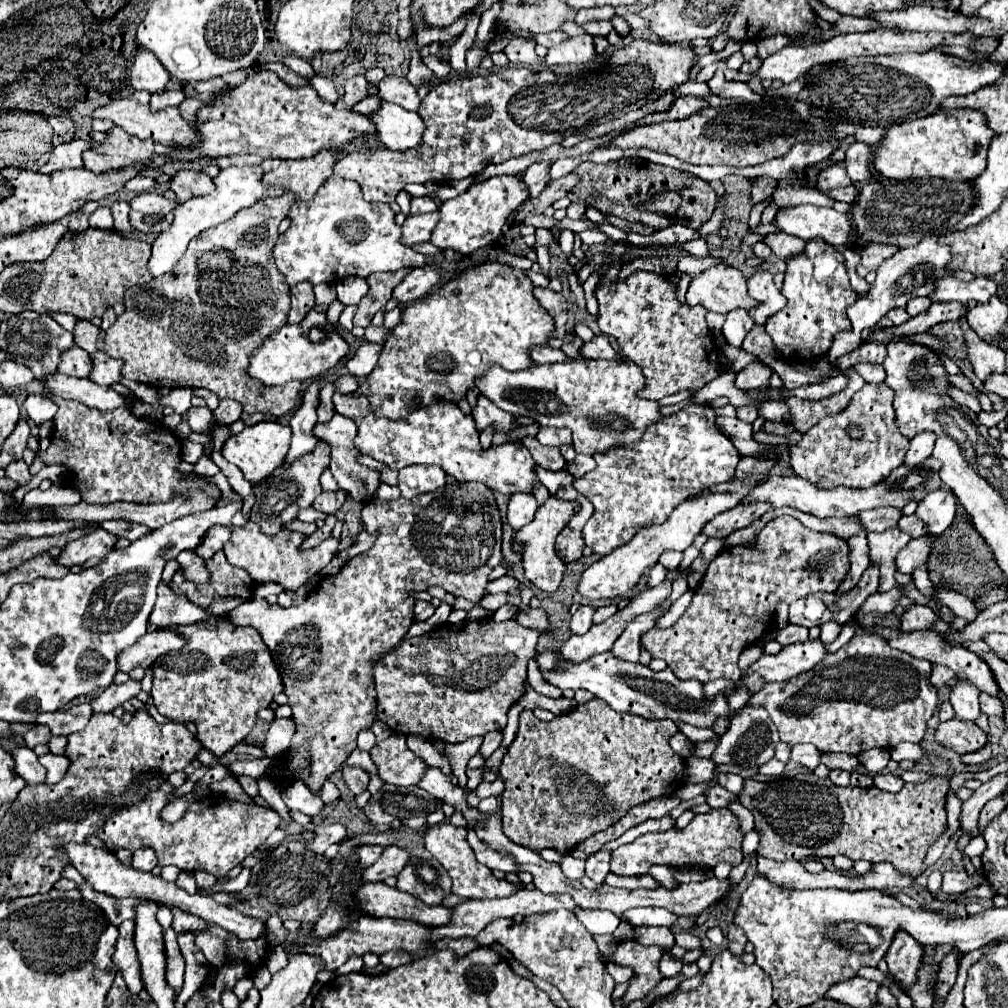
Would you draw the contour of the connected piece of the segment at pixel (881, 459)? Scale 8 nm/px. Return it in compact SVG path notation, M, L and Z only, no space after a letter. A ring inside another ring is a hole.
M865 384L851 400L851 404L841 412L833 414L829 418L823 418L817 426L813 426L809 432L803 434L801 442L791 448L791 466L797 470L797 474L809 482L813 482L817 488L833 488L833 486L847 486L847 488L867 488L873 486L889 476L889 472L903 464L905 452L909 448L909 440L899 434L895 426L895 412L893 412L893 390L889 386L881 384ZM849 426L857 426L861 430L861 438L853 440L847 432Z

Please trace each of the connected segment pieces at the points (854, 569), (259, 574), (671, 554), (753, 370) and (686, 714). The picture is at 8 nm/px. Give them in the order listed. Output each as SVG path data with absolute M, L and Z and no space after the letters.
M857 534L849 538L849 546L851 546L851 570L845 578L845 582L841 582L841 586L837 588L837 594L845 594L849 592L863 576L863 572L869 566L869 546L867 546L867 536L865 534Z
M247 522L241 528L233 528L231 540L223 546L223 552L233 566L247 570L255 582L259 582L259 584L261 582L277 582L285 590L297 590L331 562L331 558L337 554L337 544L339 544L337 538L327 538L317 548L299 552L301 542L303 542L301 532L281 530L281 534L267 536L267 534L261 534L257 530L257 526L253 526L253 522Z
M667 550L665 554L661 554L661 558L659 558L659 564L663 564L667 570L673 570L673 568L677 568L677 566L679 566L681 558L683 558L683 554L681 554L681 552Z
M753 362L735 374L735 386L753 390L753 388L761 388L761 386L769 384L769 378L771 378L771 372L765 370L765 366L761 362Z
M543 652L537 662L539 668L543 672L543 678L561 688L561 690L589 690L593 692L597 698L605 700L615 712L629 712L647 720L663 720L669 718L675 724L679 722L687 722L691 726L697 728L709 728L715 726L715 722L719 718L731 720L733 712L729 710L729 700L725 694L717 694L713 698L713 702L707 704L707 696L703 690L703 684L697 680L679 680L673 670L665 668L661 672L651 670L649 666L643 664L631 664L631 662L623 662L611 656L611 652L603 652L597 654L577 666L569 666L569 670L549 670L549 666L553 664L553 658L557 658L555 652Z

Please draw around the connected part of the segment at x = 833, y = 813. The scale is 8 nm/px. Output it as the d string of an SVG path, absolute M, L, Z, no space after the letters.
M797 774L793 778L779 778L771 782L745 780L745 790L739 794L739 802L755 816L755 828L761 832L761 842L757 854L777 862L785 860L807 860L813 856L837 856L843 854L851 860L869 860L869 862L891 862L895 870L917 878L921 874L927 850L933 842L947 830L947 800L949 782L943 776L937 776L919 784L905 784L901 792L889 794L875 786L857 788L857 786L835 786L829 778L817 778L815 774Z

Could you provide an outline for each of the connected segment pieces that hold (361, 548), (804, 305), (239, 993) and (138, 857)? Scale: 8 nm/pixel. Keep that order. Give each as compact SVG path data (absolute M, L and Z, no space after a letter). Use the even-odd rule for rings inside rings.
M361 530L361 534L359 534L357 542L355 542L351 548L347 548L347 550L339 552L339 556L349 560L349 558L353 558L353 556L357 556L357 554L363 554L367 548L371 548L371 546L373 546L373 540L377 540L377 534L369 534L367 530Z
M807 242L799 258L787 260L781 292L787 298L787 306L765 322L767 334L781 358L789 362L819 358L829 352L837 332L851 330L847 308L857 302L857 292L849 286L841 252L827 242Z
M247 976L247 978L243 978L243 980L239 980L237 984L235 984L235 988L233 988L233 992L235 992L235 996L239 998L239 1000L245 1000L247 998L247 992L253 988L253 980Z
M143 846L143 848L133 852L131 866L135 870L141 870L141 872L151 872L157 866L157 856L155 856L155 852L149 846Z

